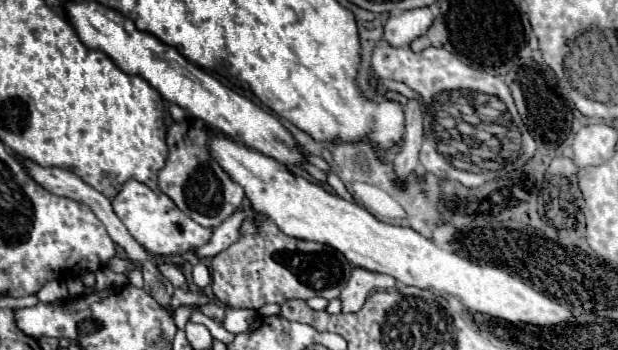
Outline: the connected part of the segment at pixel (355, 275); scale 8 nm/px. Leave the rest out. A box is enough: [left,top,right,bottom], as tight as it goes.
[341,267,395,313]

